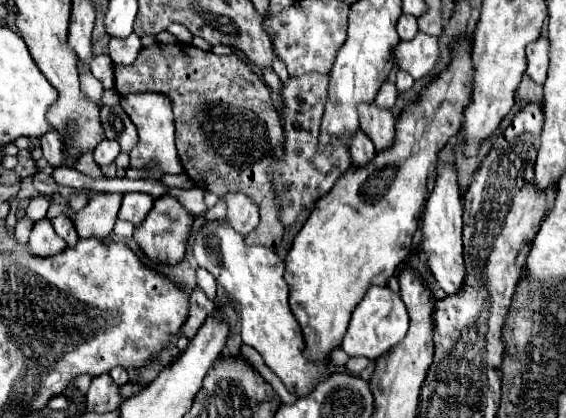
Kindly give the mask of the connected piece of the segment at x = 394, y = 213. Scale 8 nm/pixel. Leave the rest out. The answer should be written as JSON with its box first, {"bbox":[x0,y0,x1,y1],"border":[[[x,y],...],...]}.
{"bbox":[285,38,473,360],"border":[[[459,38],[451,50],[449,66],[429,82],[417,102],[411,102],[401,116],[395,120],[395,138],[385,152],[377,152],[371,162],[363,168],[351,166],[335,186],[317,200],[307,222],[293,240],[293,246],[285,258],[285,280],[289,284],[289,306],[297,318],[303,336],[307,340],[305,354],[311,360],[325,358],[333,346],[339,346],[353,308],[367,292],[369,286],[387,286],[391,274],[411,252],[411,238],[425,208],[425,200],[433,190],[433,180],[437,178],[437,154],[449,142],[451,136],[457,136],[463,124],[463,112],[471,102],[473,92],[473,62],[471,62],[471,42]]]}

